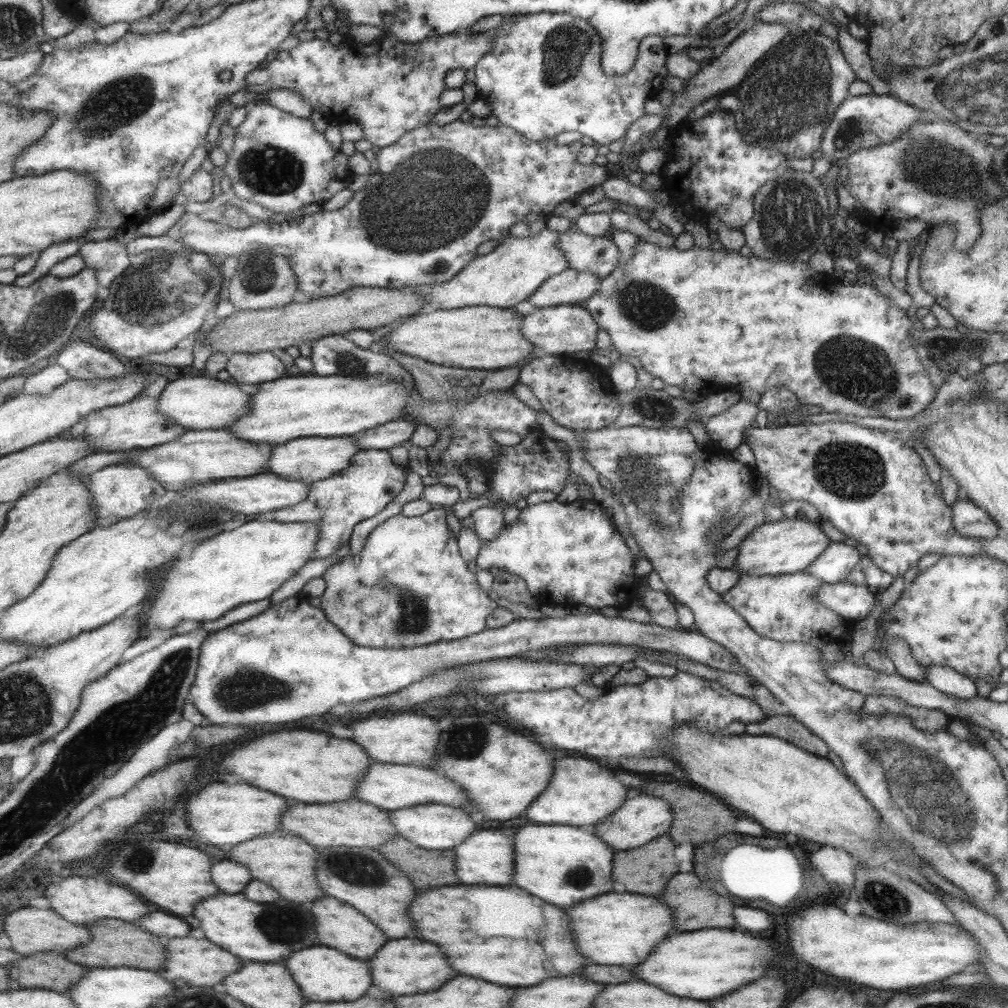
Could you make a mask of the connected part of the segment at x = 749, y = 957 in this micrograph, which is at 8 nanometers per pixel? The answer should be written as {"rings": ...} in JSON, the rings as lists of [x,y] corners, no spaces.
{"rings":[[[704,928],[698,932],[680,932],[666,938],[650,952],[642,964],[636,965],[634,972],[638,980],[648,980],[668,994],[708,1000],[724,996],[726,992],[732,992],[734,988],[740,988],[742,984],[764,976],[774,958],[778,960],[774,952],[778,952],[778,946],[774,942],[754,938],[748,932]]]}

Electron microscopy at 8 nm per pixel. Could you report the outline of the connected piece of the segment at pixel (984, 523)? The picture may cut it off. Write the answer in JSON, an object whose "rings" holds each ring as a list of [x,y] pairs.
{"rings":[[[960,500],[953,506],[953,526],[956,533],[981,539],[998,537],[999,525],[970,500]]]}

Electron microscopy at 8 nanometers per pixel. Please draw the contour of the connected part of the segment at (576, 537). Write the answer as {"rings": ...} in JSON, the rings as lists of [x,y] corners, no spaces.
{"rings":[[[593,500],[540,503],[526,507],[519,522],[508,524],[496,540],[484,544],[474,566],[506,569],[524,577],[544,605],[574,602],[593,609],[618,607],[638,579],[634,576],[635,556],[625,541]]]}

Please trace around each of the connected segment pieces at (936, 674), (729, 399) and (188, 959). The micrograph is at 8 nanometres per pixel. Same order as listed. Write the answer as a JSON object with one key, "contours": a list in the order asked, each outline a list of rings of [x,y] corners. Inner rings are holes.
{"contours":[[[[926,666],[925,682],[940,692],[955,696],[956,698],[970,699],[978,696],[978,688],[974,681],[956,672],[950,666]]],[[[636,386],[629,391],[619,391],[617,393],[618,402],[622,406],[620,416],[616,418],[614,424],[618,428],[624,427],[686,427],[688,421],[694,419],[706,419],[726,411],[730,406],[736,404],[741,398],[738,390],[726,390],[724,392],[709,392],[707,397],[699,402],[688,402],[685,398],[674,397],[666,393],[663,389],[656,390],[650,386]]],[[[194,936],[188,938],[170,938],[168,944],[170,957],[167,964],[160,968],[157,972],[162,974],[166,980],[172,980],[174,983],[190,984],[190,986],[216,986],[220,982],[224,982],[224,978],[228,978],[230,974],[240,970],[240,958],[234,956],[232,952],[220,948],[218,944],[214,944],[212,940],[198,940]],[[178,980],[186,980],[186,982],[178,982]]]]}

